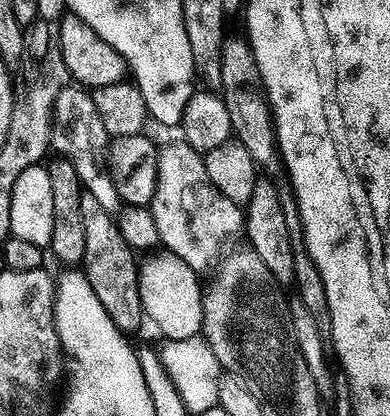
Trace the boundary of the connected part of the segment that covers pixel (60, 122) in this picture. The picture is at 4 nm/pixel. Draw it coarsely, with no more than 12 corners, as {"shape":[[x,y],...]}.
{"shape":[[64,86],[52,149],[84,193],[113,216],[123,203],[109,175],[109,134],[92,93]]}

